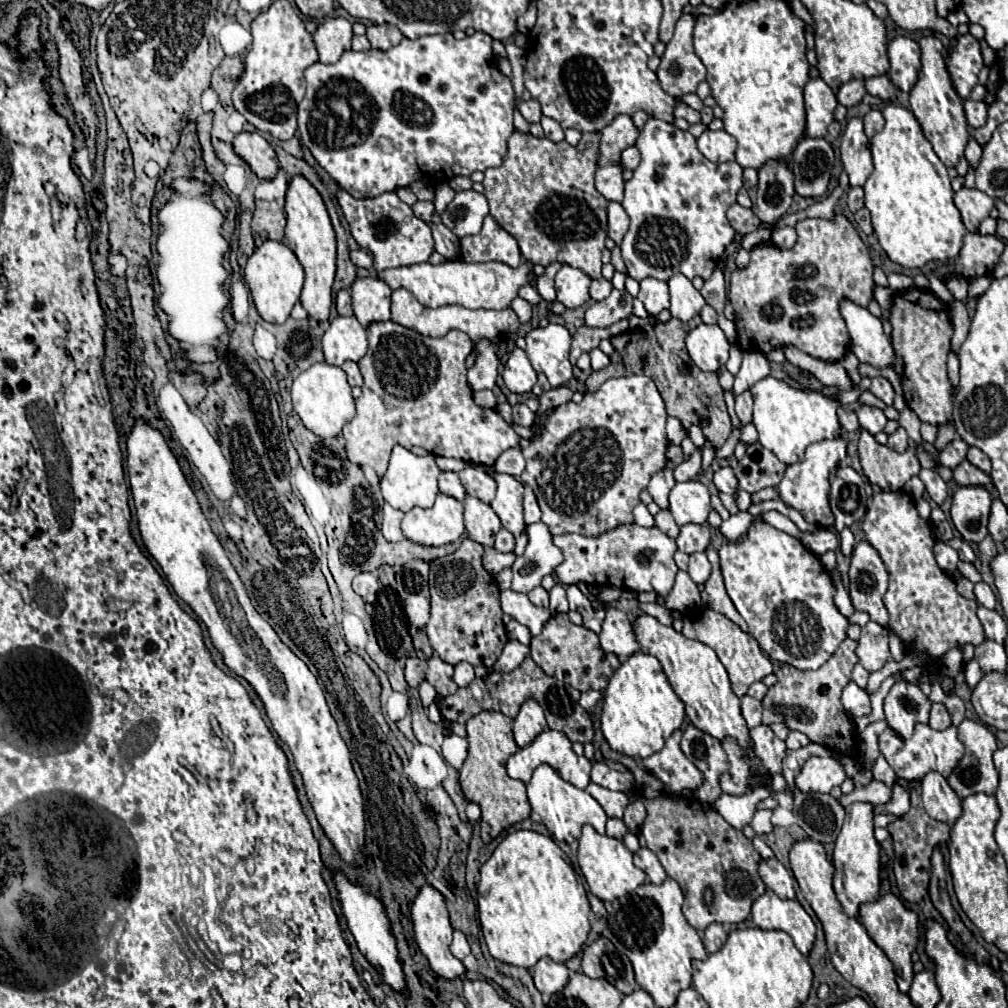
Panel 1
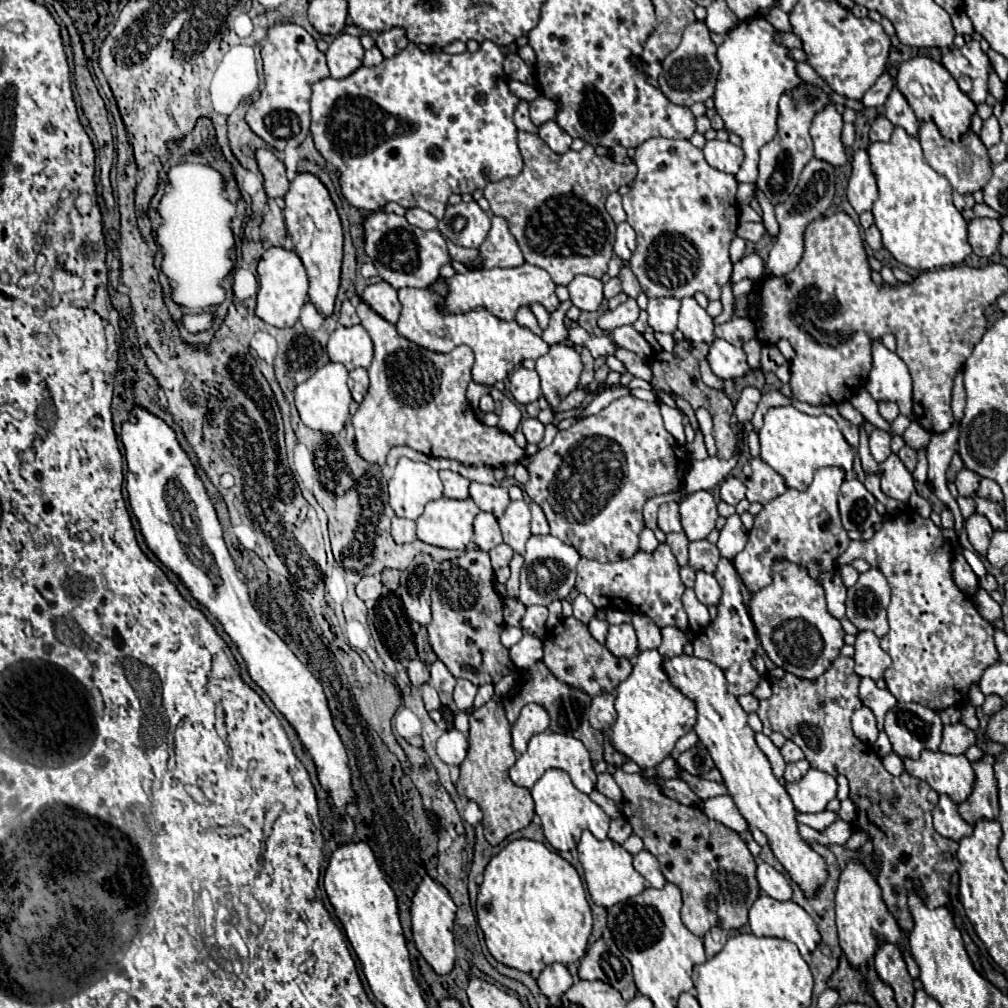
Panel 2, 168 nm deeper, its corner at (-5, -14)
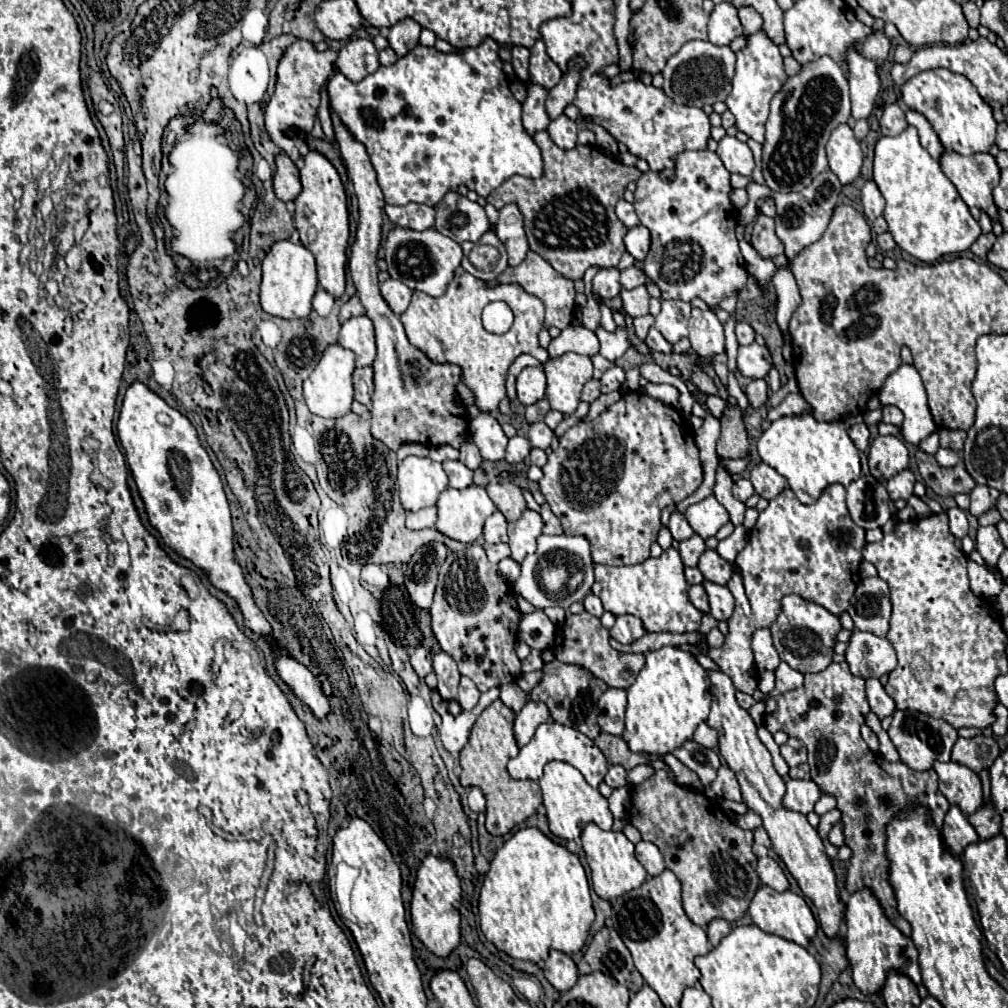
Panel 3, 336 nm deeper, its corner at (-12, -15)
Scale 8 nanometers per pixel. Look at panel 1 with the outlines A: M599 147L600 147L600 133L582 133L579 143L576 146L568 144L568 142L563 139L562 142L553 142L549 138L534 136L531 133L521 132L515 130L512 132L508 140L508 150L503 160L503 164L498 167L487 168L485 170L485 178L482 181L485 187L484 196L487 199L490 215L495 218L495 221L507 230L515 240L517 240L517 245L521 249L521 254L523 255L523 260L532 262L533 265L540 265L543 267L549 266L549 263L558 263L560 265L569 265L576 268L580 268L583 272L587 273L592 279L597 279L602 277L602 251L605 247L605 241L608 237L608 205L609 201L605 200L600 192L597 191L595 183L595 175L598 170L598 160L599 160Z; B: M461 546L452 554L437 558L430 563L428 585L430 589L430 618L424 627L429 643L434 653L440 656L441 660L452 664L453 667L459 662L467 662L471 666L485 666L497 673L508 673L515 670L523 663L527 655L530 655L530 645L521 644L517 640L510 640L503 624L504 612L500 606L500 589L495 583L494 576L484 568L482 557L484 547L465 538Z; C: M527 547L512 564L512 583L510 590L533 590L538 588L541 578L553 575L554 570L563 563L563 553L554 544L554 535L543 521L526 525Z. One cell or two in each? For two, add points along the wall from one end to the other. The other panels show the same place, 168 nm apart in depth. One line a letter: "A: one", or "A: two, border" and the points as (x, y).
A: one
B: two, border (510, 640), (502, 647), (491, 669)
C: one

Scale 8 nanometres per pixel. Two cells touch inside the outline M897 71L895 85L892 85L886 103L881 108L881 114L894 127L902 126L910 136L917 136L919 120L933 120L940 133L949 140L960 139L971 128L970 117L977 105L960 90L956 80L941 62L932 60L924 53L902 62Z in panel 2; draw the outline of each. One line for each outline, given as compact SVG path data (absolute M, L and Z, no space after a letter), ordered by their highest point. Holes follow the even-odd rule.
M924 53L911 57L898 65L895 85L904 95L918 120L933 120L940 133L949 140L960 139L970 129L970 117L976 111L976 104L960 90L958 83L941 62L932 60Z
M892 85L886 103L881 108L881 114L888 118L894 127L902 126L910 136L917 136L919 120L896 85Z

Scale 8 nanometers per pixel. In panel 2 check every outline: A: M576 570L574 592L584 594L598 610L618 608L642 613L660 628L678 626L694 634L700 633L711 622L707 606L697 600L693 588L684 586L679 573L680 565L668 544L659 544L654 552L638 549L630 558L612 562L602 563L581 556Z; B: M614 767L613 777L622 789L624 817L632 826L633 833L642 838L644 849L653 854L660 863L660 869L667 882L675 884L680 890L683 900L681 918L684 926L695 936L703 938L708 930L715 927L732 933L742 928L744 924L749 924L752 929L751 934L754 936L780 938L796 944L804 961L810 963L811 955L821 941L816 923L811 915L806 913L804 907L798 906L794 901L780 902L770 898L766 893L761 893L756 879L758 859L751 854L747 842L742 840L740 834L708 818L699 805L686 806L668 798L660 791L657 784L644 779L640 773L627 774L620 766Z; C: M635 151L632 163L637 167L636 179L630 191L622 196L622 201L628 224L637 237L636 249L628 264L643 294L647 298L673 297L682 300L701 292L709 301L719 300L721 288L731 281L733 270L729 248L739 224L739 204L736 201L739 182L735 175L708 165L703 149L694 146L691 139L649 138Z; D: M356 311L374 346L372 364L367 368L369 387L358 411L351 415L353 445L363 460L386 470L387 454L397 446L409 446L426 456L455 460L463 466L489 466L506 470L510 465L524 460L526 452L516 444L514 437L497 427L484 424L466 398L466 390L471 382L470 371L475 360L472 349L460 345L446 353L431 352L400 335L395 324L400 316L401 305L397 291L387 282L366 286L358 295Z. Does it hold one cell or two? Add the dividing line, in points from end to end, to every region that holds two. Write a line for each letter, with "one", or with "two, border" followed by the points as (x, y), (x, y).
A: two, border (685, 587), (680, 600), (687, 616), (689, 628)
B: two, border (761, 893), (749, 907), (749, 923)
C: one
D: two, border (357, 300), (363, 301), (373, 311), (394, 324)

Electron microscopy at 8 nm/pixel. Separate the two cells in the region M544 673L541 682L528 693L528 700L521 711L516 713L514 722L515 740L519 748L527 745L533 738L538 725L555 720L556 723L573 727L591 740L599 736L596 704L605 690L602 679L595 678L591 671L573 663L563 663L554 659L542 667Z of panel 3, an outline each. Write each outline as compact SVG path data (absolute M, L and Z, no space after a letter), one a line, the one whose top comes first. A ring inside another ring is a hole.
M554 659L542 667L544 673L541 682L528 693L528 699L543 701L551 713L552 720L567 727L581 731L591 740L599 736L600 728L597 723L596 704L605 690L602 679L595 678L591 671L573 663L563 663Z
M528 699L515 716L514 734L519 748L531 741L538 725L550 721L552 718L547 705L543 701Z

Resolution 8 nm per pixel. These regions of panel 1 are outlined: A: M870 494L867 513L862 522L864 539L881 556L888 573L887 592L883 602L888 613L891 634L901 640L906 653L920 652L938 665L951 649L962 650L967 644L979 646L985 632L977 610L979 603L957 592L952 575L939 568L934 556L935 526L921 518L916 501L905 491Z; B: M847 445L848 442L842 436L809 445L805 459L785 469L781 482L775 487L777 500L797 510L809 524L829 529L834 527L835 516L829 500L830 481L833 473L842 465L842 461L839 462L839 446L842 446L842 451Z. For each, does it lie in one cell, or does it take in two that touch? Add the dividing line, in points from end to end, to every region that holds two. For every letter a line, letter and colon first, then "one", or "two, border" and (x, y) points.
A: one
B: one

